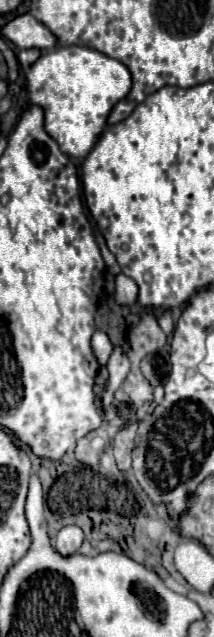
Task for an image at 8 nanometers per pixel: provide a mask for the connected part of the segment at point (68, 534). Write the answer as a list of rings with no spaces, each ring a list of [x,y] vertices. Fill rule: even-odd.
[[[66,526],[58,532],[56,542],[54,542],[54,550],[60,552],[62,556],[72,556],[78,552],[78,548],[84,542],[84,534],[78,526]]]

